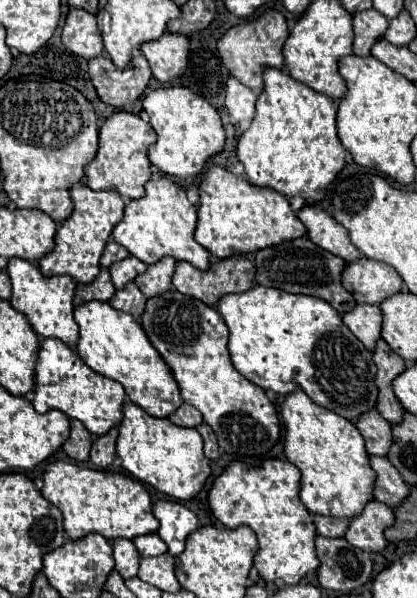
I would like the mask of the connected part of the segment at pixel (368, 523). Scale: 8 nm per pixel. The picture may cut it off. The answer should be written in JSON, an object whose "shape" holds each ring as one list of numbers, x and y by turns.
{"shape":[[373,500,365,506,365,510,357,518,351,520,345,538,347,542,351,542,351,546,357,546,359,550,381,552,387,546,383,532,387,526,391,526,393,520,395,520,393,510]]}

